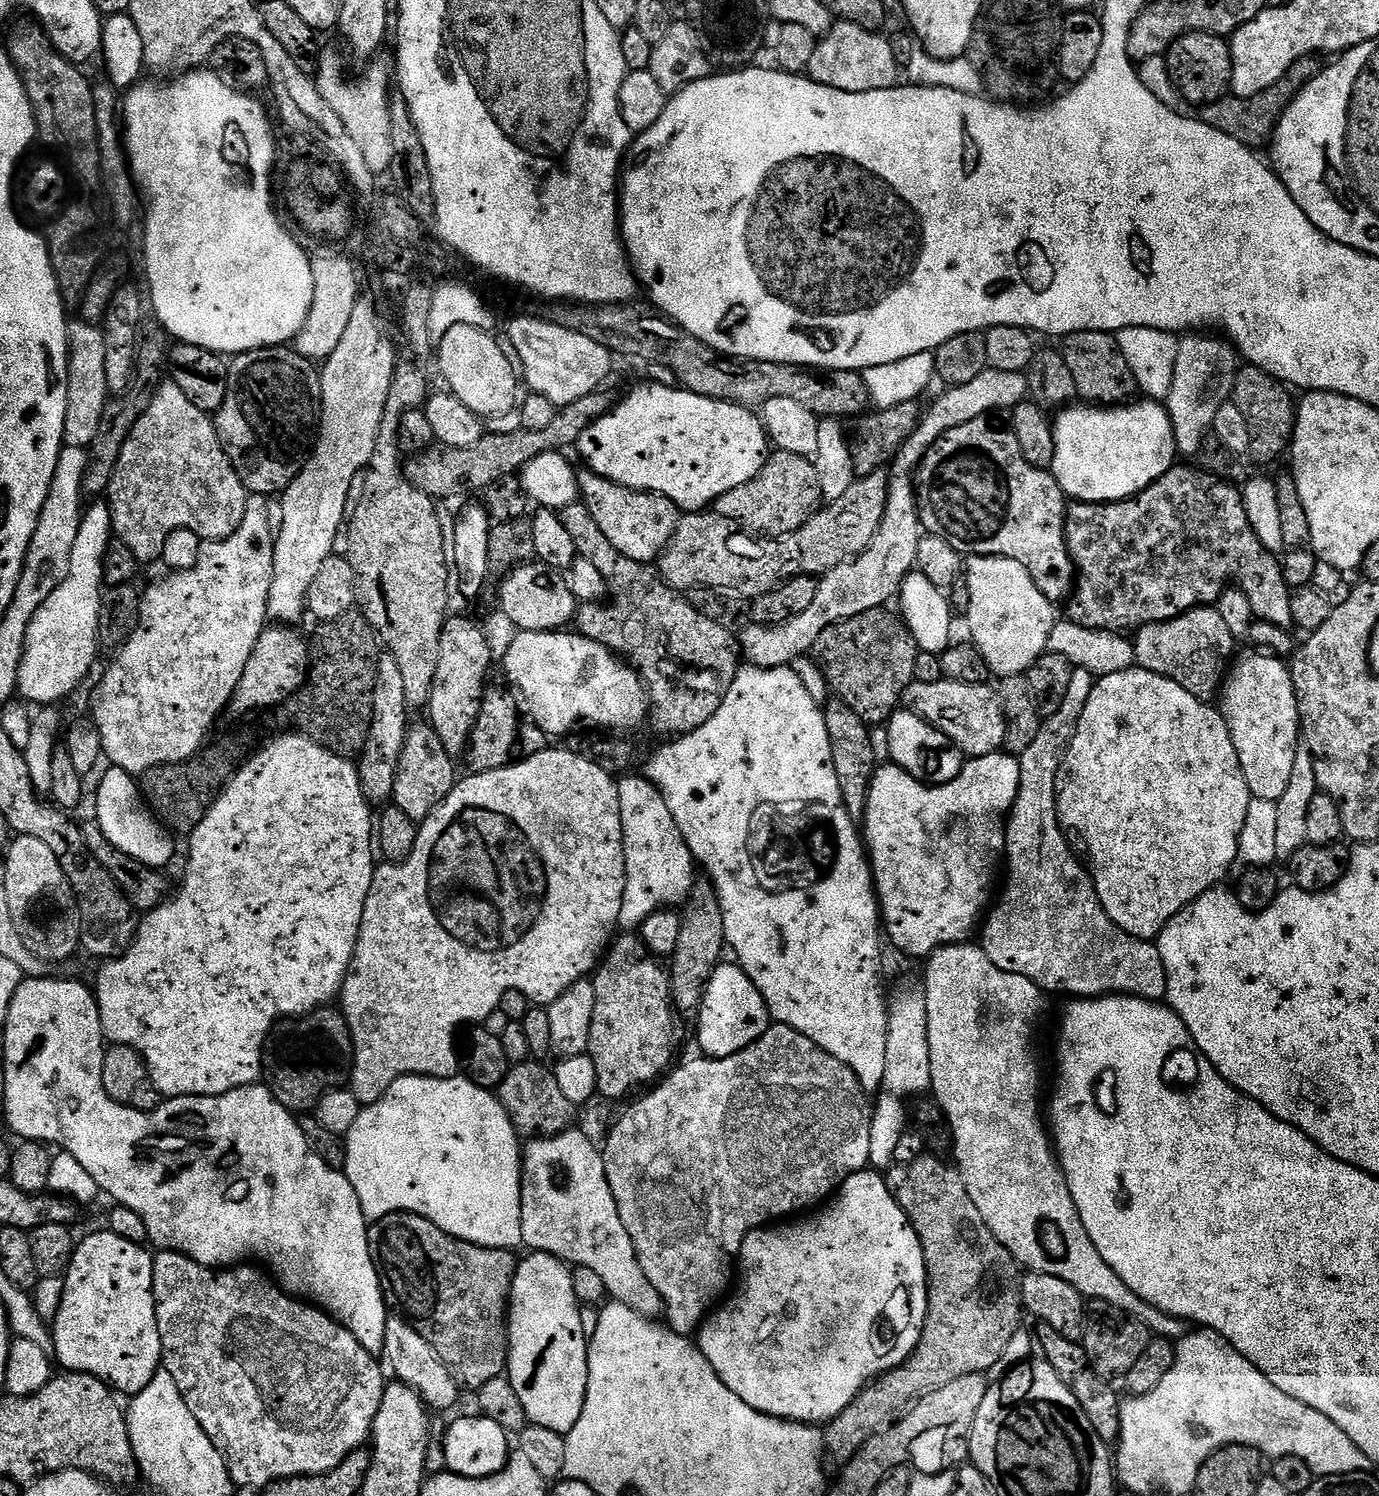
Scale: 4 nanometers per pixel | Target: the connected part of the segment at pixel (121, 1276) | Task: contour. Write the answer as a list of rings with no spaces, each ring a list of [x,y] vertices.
[[[101,1230],[75,1245],[67,1272],[63,1273],[64,1293],[58,1301],[56,1325],[50,1328],[50,1344],[61,1369],[97,1376],[113,1392],[134,1397],[156,1377],[162,1368],[162,1338],[158,1334],[156,1303],[152,1293],[153,1253],[147,1247],[126,1242],[118,1234]]]

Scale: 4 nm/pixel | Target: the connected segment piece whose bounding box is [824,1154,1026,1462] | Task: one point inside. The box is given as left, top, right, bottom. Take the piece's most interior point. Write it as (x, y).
(975, 1302)

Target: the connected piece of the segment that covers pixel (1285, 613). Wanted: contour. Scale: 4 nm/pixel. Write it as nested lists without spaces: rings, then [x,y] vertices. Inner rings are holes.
[[[1173,466],[1146,490],[1129,500],[1113,504],[1072,502],[1064,514],[1064,533],[1075,572],[1074,591],[1067,601],[1067,619],[1090,630],[1131,633],[1147,624],[1178,618],[1192,608],[1215,605],[1225,588],[1235,586],[1250,598],[1257,620],[1291,629],[1293,589],[1283,577],[1281,561],[1258,542],[1246,518],[1243,491],[1235,483],[1221,480],[1199,466]]]

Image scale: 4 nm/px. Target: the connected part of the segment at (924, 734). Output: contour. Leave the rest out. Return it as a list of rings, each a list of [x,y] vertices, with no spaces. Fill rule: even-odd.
[[[897,710],[892,713],[886,725],[888,731],[888,752],[891,763],[896,764],[902,770],[906,770],[916,780],[926,785],[948,784],[958,778],[958,774],[964,768],[966,757],[942,730],[938,730],[930,722],[920,717],[919,712],[911,710]]]

